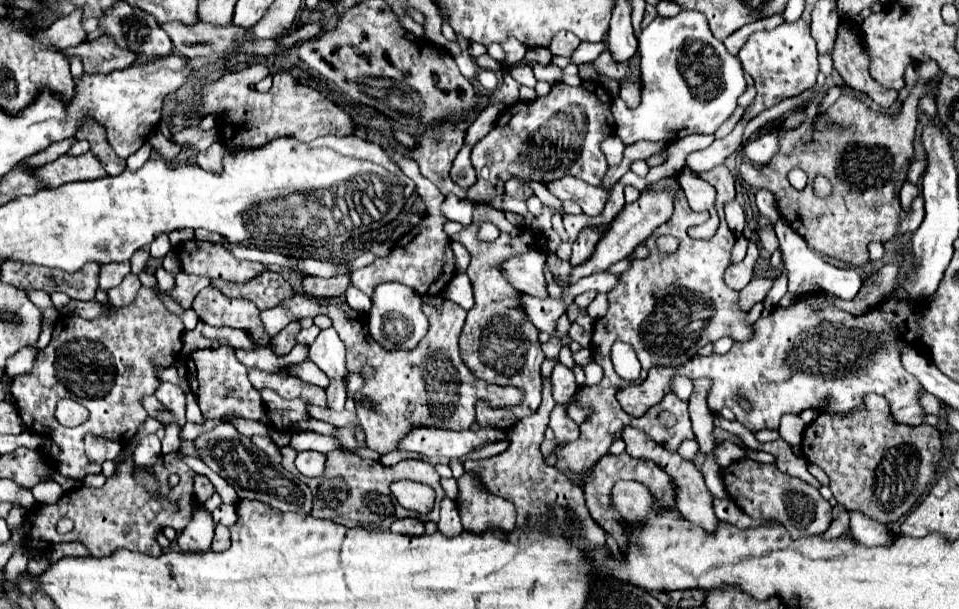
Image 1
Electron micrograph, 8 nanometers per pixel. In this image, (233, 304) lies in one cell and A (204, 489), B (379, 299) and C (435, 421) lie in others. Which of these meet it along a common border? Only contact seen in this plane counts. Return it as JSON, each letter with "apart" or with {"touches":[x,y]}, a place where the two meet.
{"A":"apart","B":"apart","C":{"touches":[263,325]}}

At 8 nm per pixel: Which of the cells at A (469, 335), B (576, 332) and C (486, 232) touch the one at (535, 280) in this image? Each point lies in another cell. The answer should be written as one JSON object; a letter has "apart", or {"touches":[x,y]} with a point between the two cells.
{"A":{"touches":[505,259]},"B":"apart","C":"apart"}

